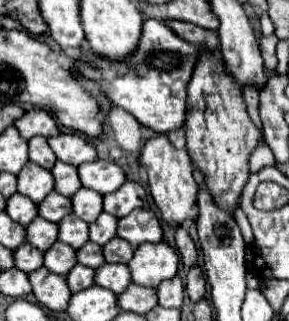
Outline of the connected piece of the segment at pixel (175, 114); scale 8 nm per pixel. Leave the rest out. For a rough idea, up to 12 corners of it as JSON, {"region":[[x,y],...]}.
{"region":[[144,22],[132,60],[80,72],[158,134],[184,128],[200,48]]}

